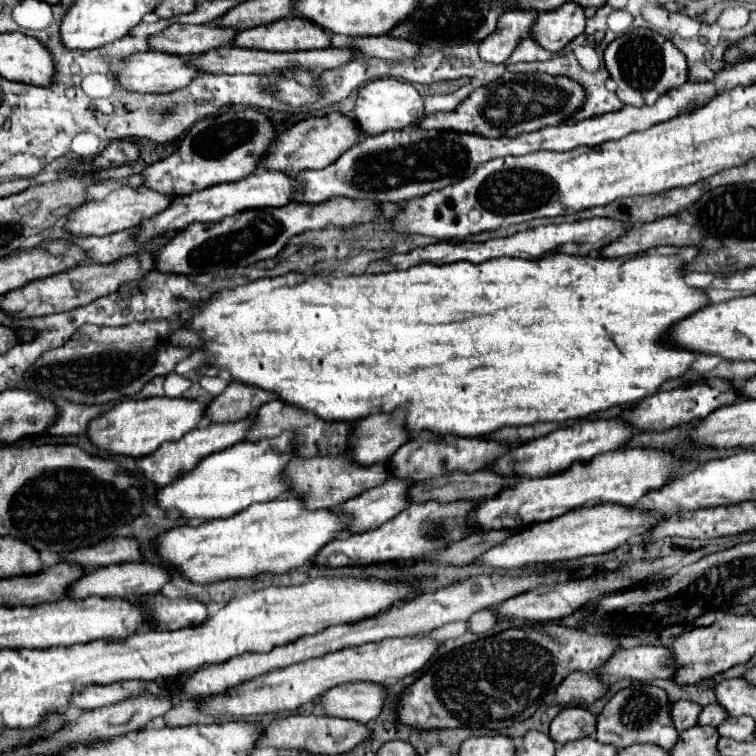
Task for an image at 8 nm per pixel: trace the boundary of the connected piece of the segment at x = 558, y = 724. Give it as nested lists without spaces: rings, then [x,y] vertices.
[[[563,707],[551,721],[551,739],[557,743],[569,743],[581,737],[593,737],[597,729],[597,717],[585,707]]]

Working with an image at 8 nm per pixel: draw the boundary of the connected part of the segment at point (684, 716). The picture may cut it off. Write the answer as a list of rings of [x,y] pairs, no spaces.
[[[677,701],[671,705],[671,715],[677,731],[685,731],[693,725],[697,725],[697,715],[701,713],[699,703],[689,703],[689,701]]]

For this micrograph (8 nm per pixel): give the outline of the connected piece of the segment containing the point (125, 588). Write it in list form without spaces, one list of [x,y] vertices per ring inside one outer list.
[[[119,563],[119,565],[109,565],[109,567],[99,567],[91,573],[85,573],[81,579],[73,581],[67,589],[67,599],[85,599],[91,595],[97,597],[123,597],[123,599],[133,599],[141,595],[155,595],[163,589],[163,585],[169,581],[167,569],[159,565],[149,565],[149,563]]]

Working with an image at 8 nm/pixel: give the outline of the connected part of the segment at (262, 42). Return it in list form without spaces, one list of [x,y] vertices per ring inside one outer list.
[[[279,19],[269,25],[259,25],[253,29],[239,31],[233,45],[249,47],[249,49],[263,49],[263,51],[303,51],[303,49],[327,49],[331,45],[333,33],[321,31],[317,23],[309,23],[309,19]]]

